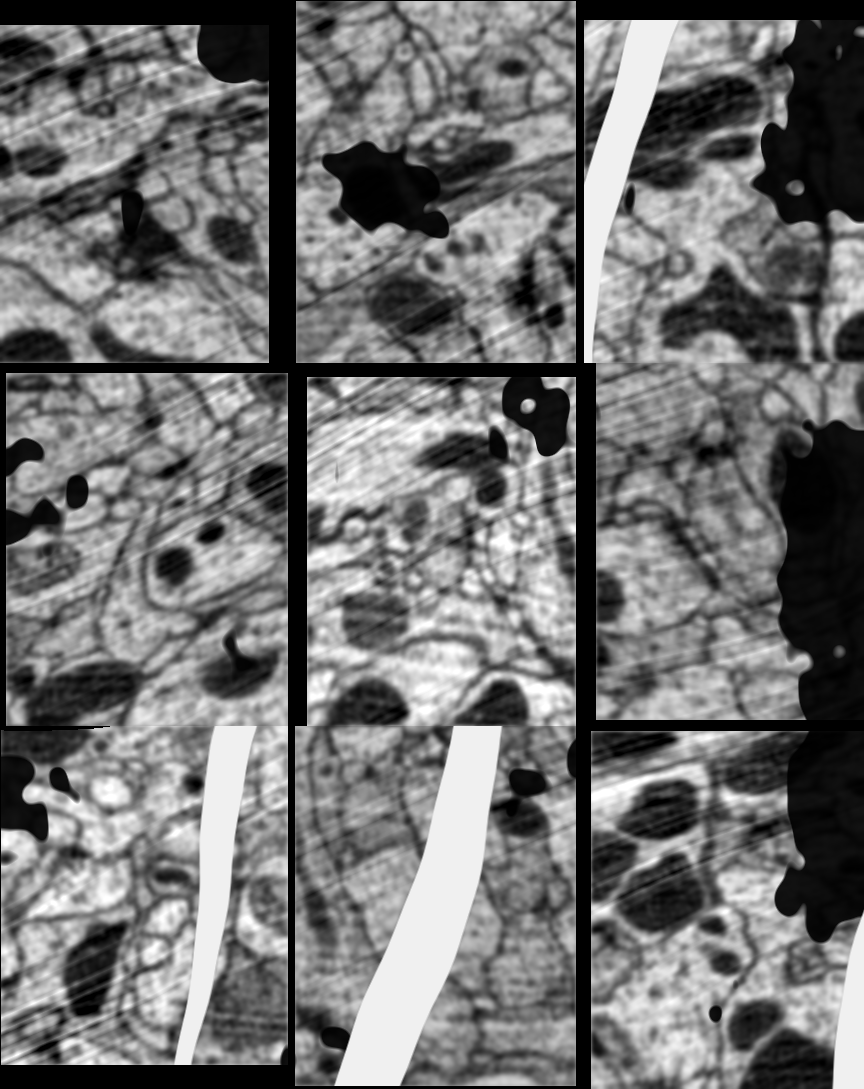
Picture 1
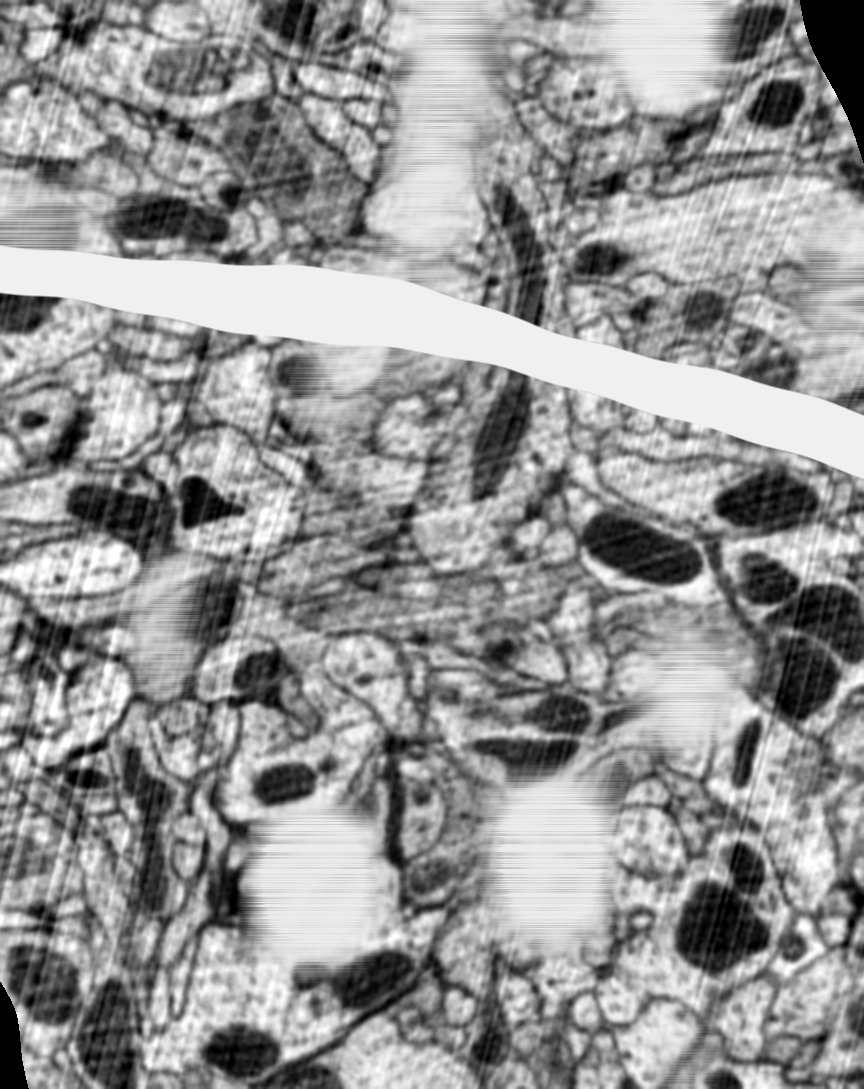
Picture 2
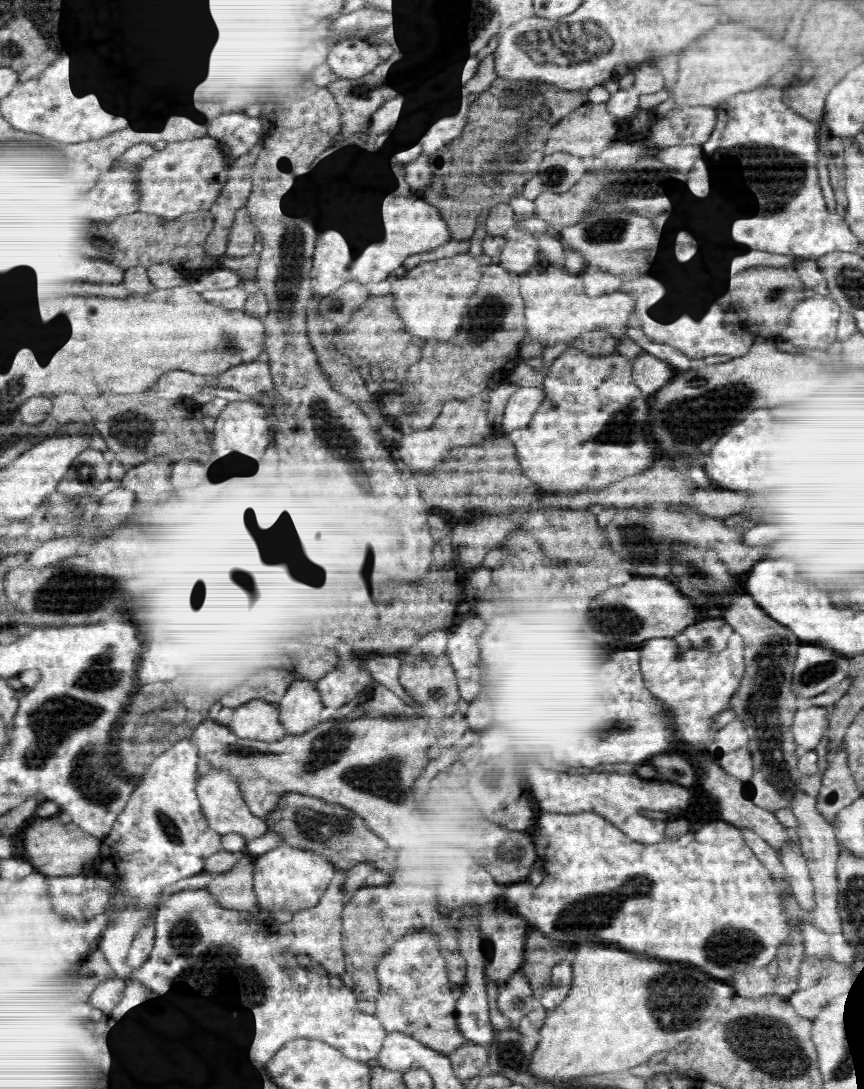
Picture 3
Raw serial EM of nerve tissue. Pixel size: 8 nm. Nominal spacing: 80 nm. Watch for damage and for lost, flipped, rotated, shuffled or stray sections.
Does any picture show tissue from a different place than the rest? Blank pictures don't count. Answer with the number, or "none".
none

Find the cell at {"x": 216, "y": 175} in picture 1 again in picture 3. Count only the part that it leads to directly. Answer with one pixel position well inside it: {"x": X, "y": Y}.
{"x": 811, "y": 724}

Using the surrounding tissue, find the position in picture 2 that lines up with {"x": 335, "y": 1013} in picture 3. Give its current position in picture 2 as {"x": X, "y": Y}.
{"x": 634, "y": 973}

